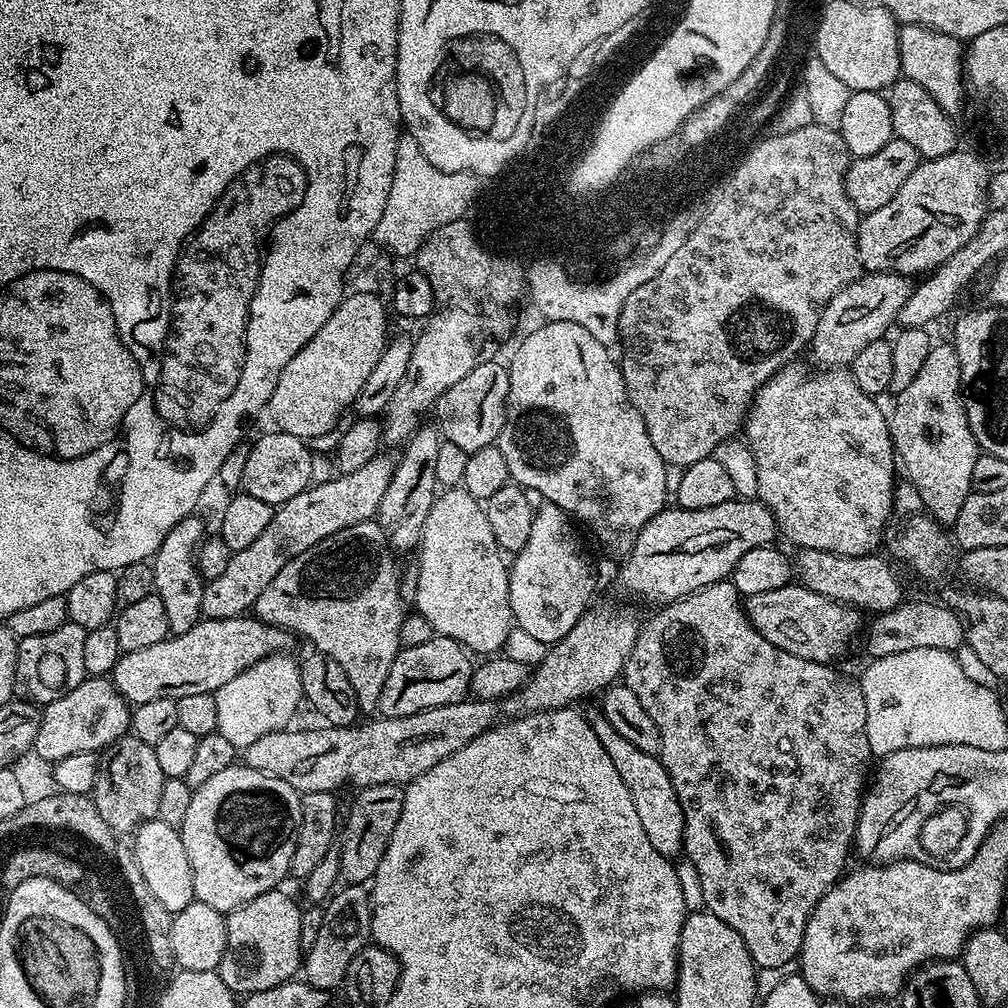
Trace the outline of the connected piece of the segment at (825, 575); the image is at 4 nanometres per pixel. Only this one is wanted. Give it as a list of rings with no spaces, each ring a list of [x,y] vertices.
[[[799,549],[794,556],[794,572],[799,583],[805,588],[814,590],[831,600],[841,600],[843,604],[869,608],[872,614],[889,612],[905,599],[906,593],[896,577],[893,565],[880,557],[880,554],[870,556],[843,556],[826,550]]]

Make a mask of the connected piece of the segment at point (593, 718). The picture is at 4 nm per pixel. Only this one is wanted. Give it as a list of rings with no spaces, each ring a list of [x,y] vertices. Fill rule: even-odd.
[[[589,711],[588,725],[598,734],[598,742],[602,742],[602,750],[610,754],[610,762],[618,769],[622,782],[626,782],[626,790],[630,790],[630,798],[634,798],[634,810],[638,810],[638,818],[642,818],[642,830],[646,830],[646,838],[650,838],[650,846],[658,850],[658,854],[669,858],[679,857],[684,850],[684,815],[678,802],[678,794],[674,794],[674,782],[670,782],[670,774],[666,774],[666,766],[659,755],[651,756],[646,750],[638,750],[628,739],[622,738],[614,726],[604,717],[603,711]]]

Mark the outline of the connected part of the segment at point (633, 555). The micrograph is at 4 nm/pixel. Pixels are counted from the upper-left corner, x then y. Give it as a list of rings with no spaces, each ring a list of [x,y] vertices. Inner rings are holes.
[[[737,498],[722,502],[722,506],[710,506],[702,510],[690,510],[679,506],[666,506],[638,534],[634,546],[623,557],[624,565],[620,568],[616,580],[628,596],[637,596],[640,600],[649,600],[652,606],[671,604],[683,596],[700,592],[719,580],[727,580],[738,566],[738,558],[746,550],[763,548],[777,539],[778,529],[774,514],[759,499],[743,500]]]

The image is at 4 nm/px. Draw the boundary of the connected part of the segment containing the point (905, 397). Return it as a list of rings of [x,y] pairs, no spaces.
[[[951,342],[933,343],[930,354],[926,354],[922,370],[918,370],[914,382],[899,392],[895,400],[892,412],[890,408],[892,447],[896,449],[903,475],[905,472],[908,475],[905,476],[907,483],[913,484],[918,490],[923,511],[942,525],[955,525],[958,513],[962,511],[962,502],[966,502],[966,498],[973,492],[974,462],[982,455],[982,449],[968,425],[964,402],[960,398],[960,367],[955,346]]]

